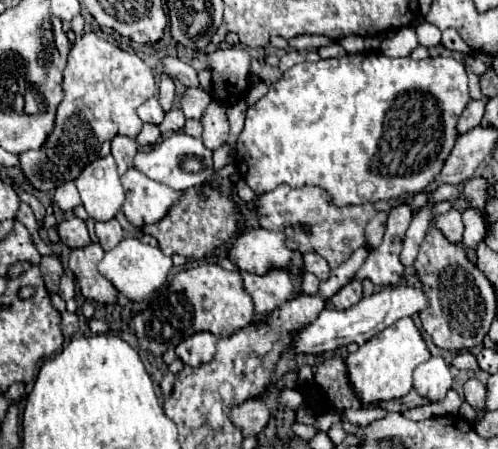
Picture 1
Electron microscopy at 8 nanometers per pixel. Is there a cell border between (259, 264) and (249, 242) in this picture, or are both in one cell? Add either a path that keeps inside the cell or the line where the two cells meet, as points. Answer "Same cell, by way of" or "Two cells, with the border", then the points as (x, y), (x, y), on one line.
Same cell, by way of (261, 255)

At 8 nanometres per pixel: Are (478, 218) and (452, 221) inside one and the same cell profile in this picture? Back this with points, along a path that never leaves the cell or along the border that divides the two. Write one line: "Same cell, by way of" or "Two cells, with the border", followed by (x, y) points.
Two cells, with the border (460, 245), (465, 231), (462, 214)

